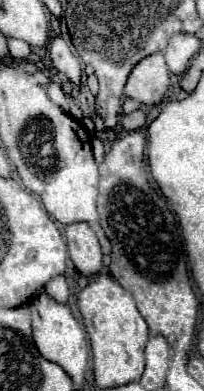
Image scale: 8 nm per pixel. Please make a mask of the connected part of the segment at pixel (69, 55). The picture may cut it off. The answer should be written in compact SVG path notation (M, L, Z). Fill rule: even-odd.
M53 38L51 42L51 48L49 48L49 56L51 56L51 62L53 66L65 74L77 88L81 86L81 74L83 74L83 68L81 68L81 62L79 58L73 56L73 52L69 50L67 42L63 38Z

